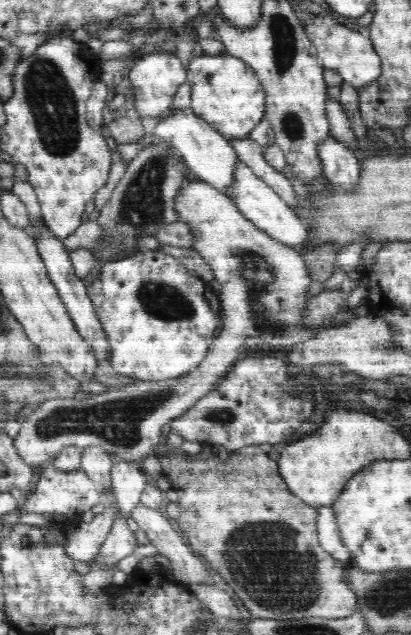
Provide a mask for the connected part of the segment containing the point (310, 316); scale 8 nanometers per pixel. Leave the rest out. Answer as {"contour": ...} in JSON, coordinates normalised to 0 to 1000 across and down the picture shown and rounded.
{"contour":[[[820,455],[815,458],[788,458],[781,463],[754,469],[742,480],[732,512],[737,520],[769,518],[783,506],[803,501],[808,494],[844,483],[844,471],[852,461]]]}

